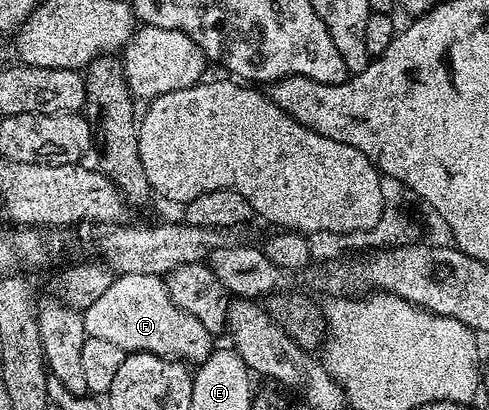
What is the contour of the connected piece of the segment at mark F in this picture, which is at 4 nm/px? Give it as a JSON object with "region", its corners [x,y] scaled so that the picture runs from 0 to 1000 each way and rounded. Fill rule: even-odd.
{"region":[[[266,666],[237,671],[225,705],[178,749],[172,761],[172,812],[178,824],[200,832],[225,832],[258,861],[305,856],[333,876],[358,876],[387,890],[407,890],[421,880],[438,854],[436,810],[389,773],[348,732],[337,683],[323,671]]]}

